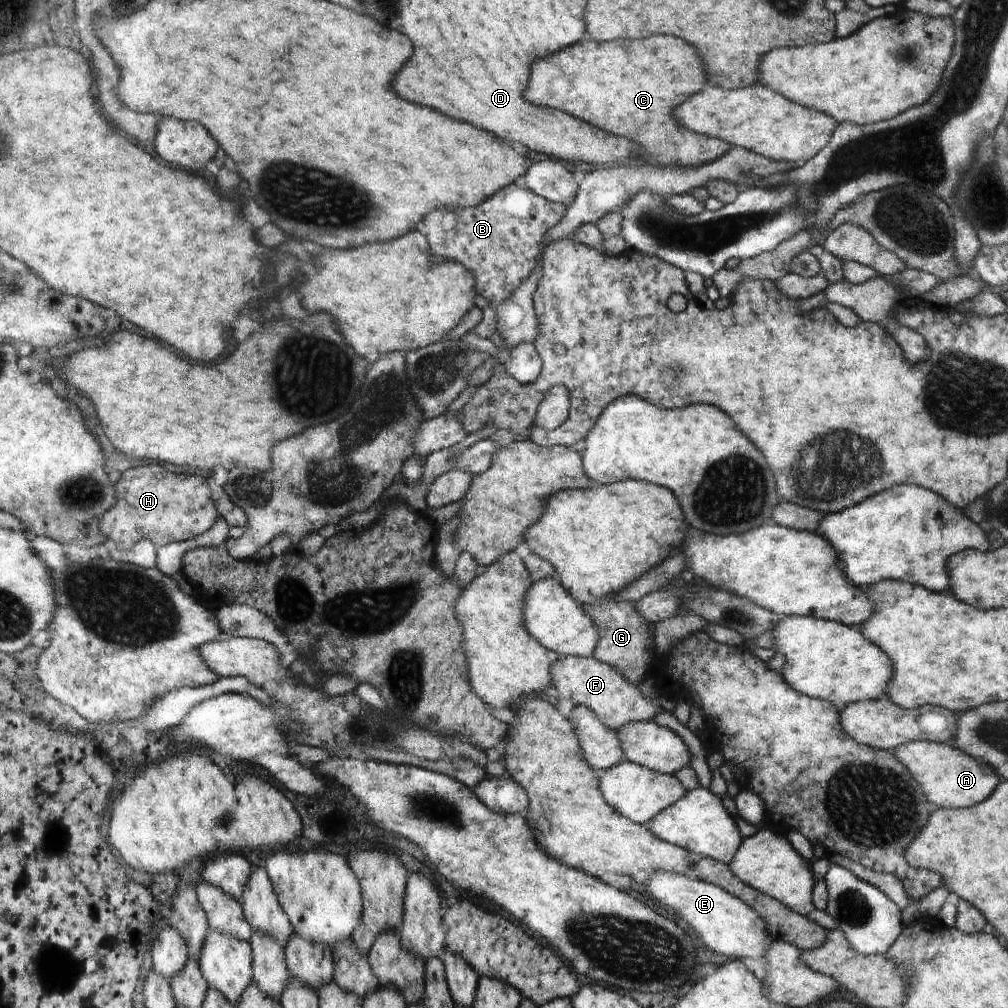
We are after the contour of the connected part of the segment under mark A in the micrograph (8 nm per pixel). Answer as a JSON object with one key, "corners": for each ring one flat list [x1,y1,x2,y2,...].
{"corners":[[912,741,895,749,893,754,910,772,914,772,918,784,926,788,926,796,930,796,930,802,944,808,974,806,986,800,994,792,994,788,1002,784,1002,777,990,765,961,751,952,743]]}

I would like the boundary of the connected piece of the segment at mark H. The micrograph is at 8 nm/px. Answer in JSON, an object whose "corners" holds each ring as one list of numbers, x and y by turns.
{"corners":[[154,464,152,468,142,468,142,476,138,476,138,474,134,476,134,472,136,472,136,470,128,470,128,472,126,472,126,474,124,474,124,476,122,476,117,482,119,494,118,504,112,511,105,515,101,524,101,529,106,533,106,536,109,536,111,540,114,540,119,549,129,551,144,539,150,539,152,542,155,542,158,548,168,546,169,544,172,544,172,542,184,542,184,540,196,538,196,536,200,536,200,534,204,534,205,532,208,532,208,530,212,530,212,528,214,528,214,524,218,522,221,512,214,500,210,483,208,482,208,479,204,478,204,476,201,476,200,474,191,474,188,476,186,472,178,472,178,468,174,468,174,464]]}

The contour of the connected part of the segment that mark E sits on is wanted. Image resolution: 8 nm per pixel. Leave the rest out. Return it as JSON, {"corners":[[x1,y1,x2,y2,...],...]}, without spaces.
{"corners":[[656,871,644,882,652,898,670,906,679,916,687,920,702,937,706,948,732,959,754,958,764,960,774,940,767,932,767,922,759,912,740,897,726,892,718,885,690,878,678,873]]}

